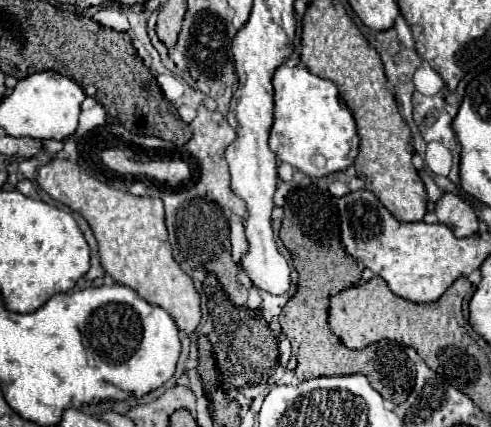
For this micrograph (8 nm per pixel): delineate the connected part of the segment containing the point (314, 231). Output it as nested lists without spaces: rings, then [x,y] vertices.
[[[319,183],[295,187],[283,205],[283,223],[279,237],[289,249],[293,265],[299,273],[297,293],[285,303],[281,313],[281,329],[291,341],[297,357],[295,375],[303,379],[323,375],[351,375],[363,373],[369,383],[389,401],[403,403],[415,383],[415,365],[405,349],[393,341],[379,341],[361,351],[353,351],[331,333],[327,323],[327,303],[331,295],[357,285],[361,281],[361,265],[345,251],[341,243],[341,221],[335,197]]]

